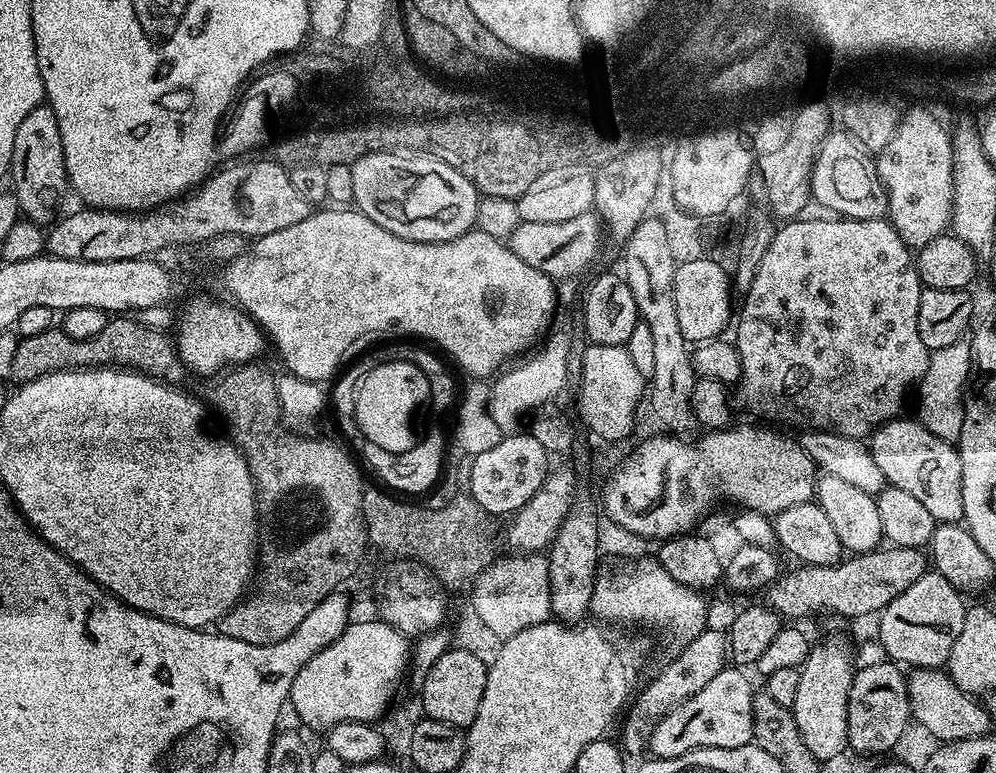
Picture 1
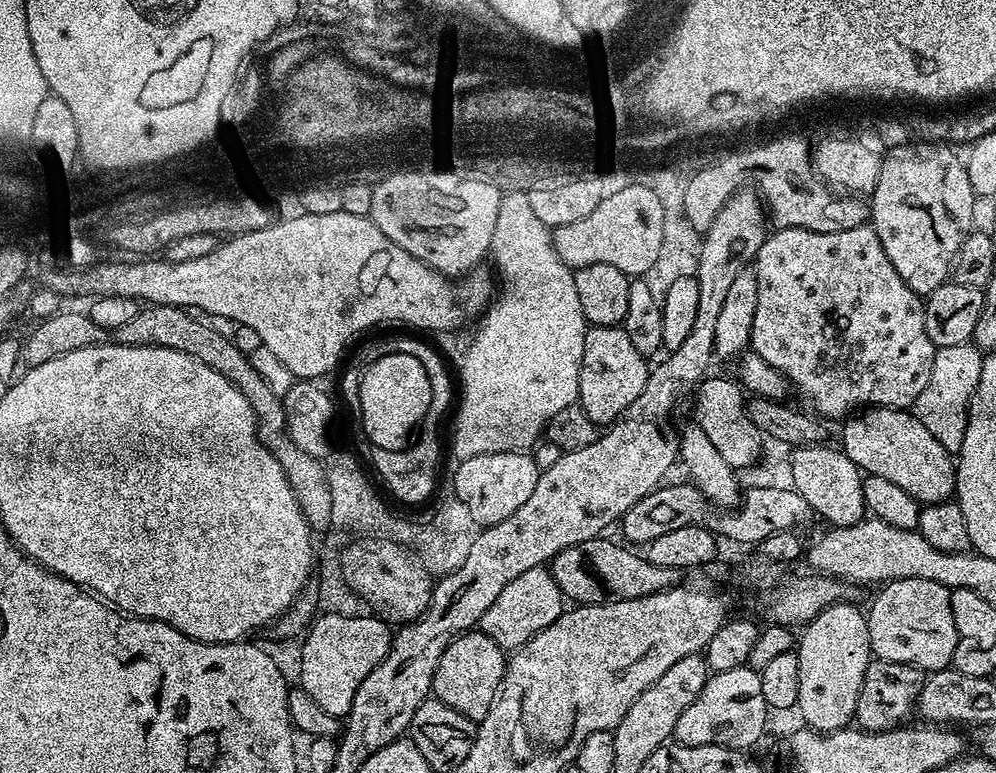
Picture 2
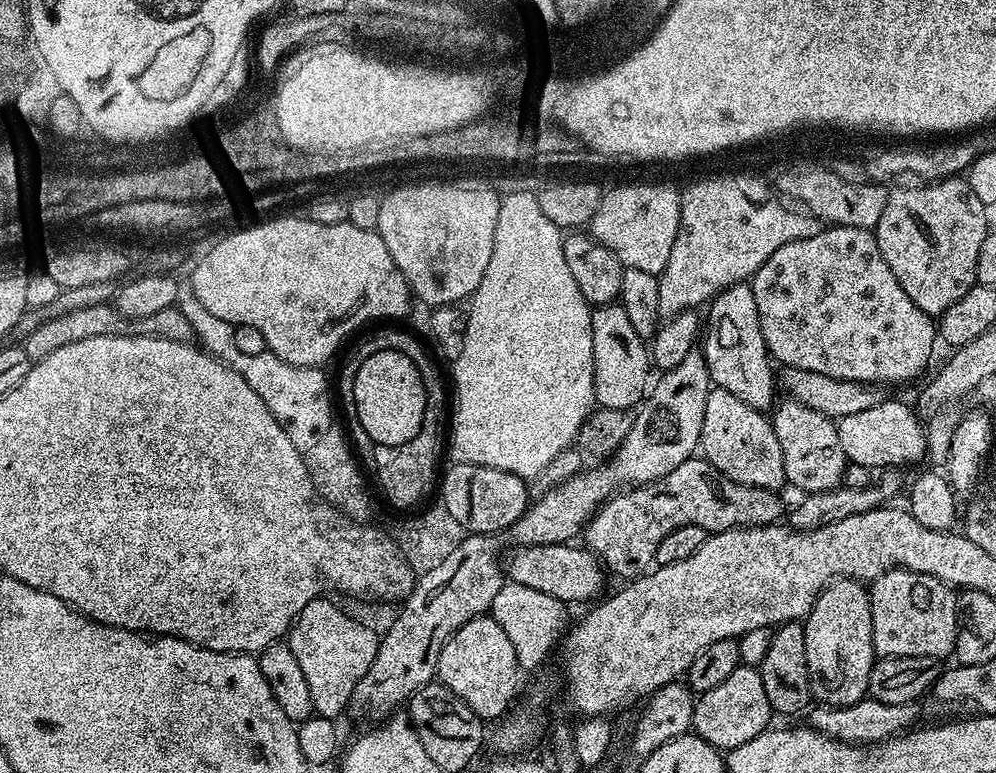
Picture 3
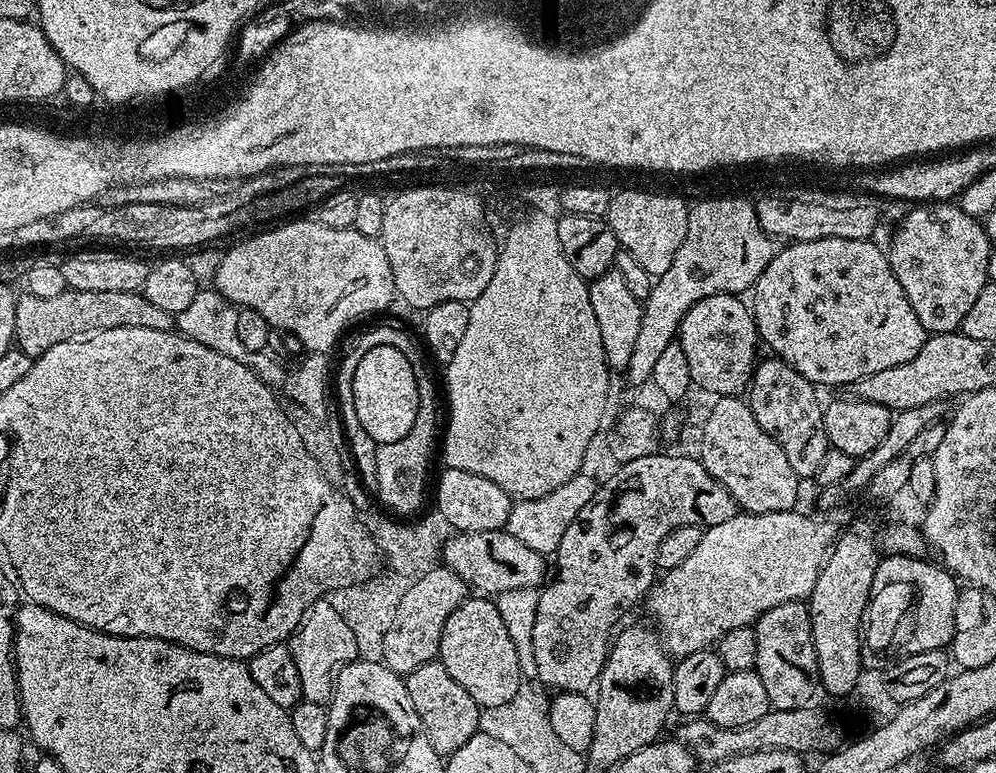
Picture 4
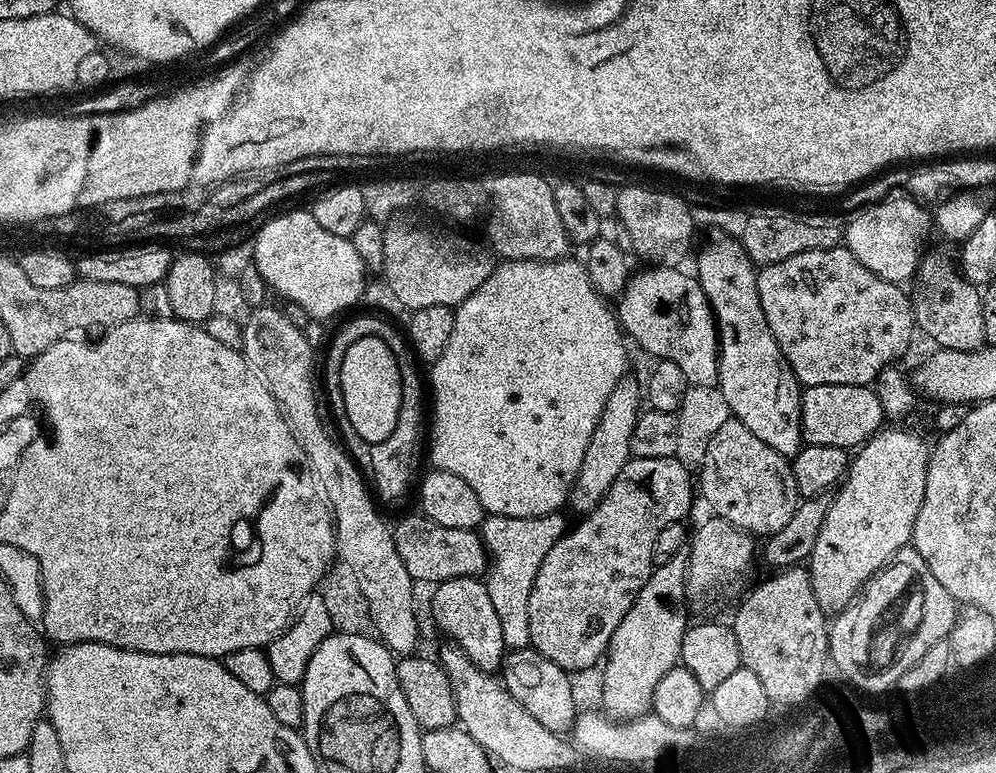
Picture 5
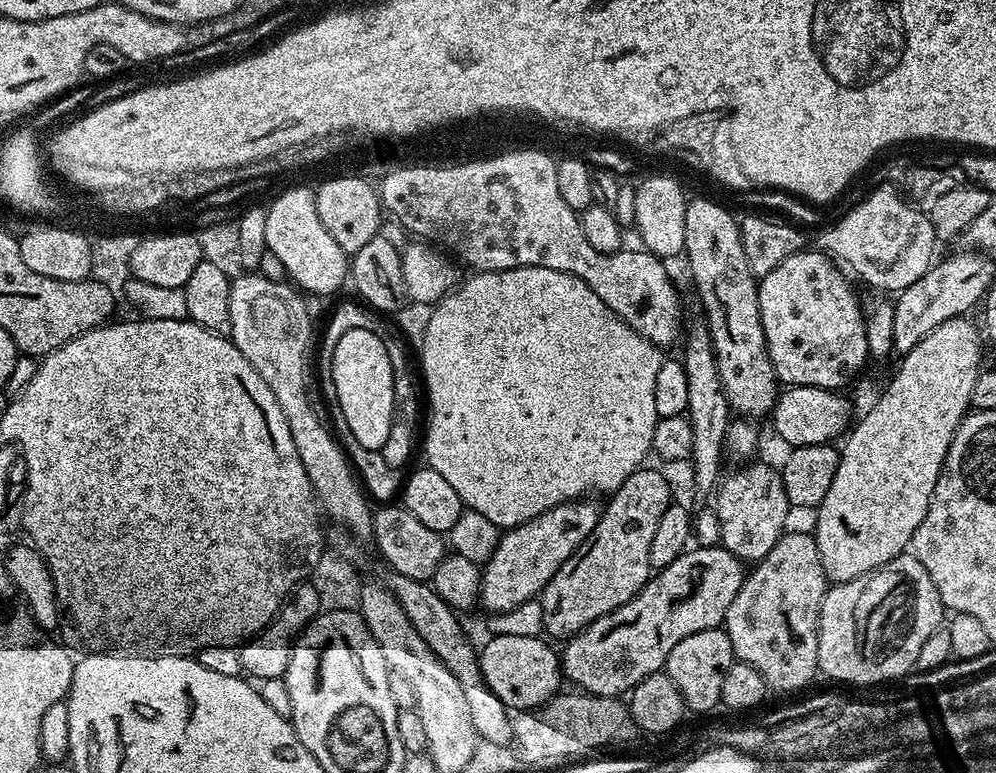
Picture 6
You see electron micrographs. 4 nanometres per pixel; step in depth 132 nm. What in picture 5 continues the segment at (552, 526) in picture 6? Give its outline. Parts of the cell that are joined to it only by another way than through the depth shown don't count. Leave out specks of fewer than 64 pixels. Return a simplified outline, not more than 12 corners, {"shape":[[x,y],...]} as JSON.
{"shape":[[642,384],[614,386],[567,507],[587,514],[633,459]]}

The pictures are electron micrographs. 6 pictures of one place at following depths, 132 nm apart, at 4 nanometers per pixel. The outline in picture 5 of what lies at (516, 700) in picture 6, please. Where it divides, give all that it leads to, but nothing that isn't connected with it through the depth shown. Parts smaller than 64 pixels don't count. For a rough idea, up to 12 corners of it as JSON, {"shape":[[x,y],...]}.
{"shape":[[532,647],[505,655],[504,689],[551,732],[578,715],[569,673]]}

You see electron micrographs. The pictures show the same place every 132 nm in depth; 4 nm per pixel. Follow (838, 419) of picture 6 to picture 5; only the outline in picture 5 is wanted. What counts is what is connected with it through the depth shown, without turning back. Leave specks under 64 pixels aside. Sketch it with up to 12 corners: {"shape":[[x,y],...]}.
{"shape":[[807,386],[804,444],[859,449],[885,423],[875,387]]}

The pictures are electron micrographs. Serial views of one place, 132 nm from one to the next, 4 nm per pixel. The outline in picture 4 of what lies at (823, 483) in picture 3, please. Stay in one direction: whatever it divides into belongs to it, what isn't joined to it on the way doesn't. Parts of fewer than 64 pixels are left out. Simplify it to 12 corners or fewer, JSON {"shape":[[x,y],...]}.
{"shape":[[779,358],[746,399],[801,478],[830,447],[817,385]]}

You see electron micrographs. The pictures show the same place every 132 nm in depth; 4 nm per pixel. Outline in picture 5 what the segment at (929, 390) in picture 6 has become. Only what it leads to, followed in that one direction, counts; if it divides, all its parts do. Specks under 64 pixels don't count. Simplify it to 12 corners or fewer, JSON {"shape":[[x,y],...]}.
{"shape":[[884,426],[851,457],[806,561],[841,612],[909,547],[930,444]]}

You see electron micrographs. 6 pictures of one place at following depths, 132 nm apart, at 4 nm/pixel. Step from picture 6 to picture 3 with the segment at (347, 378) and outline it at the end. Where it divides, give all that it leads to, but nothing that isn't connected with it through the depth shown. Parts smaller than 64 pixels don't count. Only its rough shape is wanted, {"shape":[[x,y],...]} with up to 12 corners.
{"shape":[[378,350],[354,374],[375,445],[422,430],[426,390],[406,354]]}

